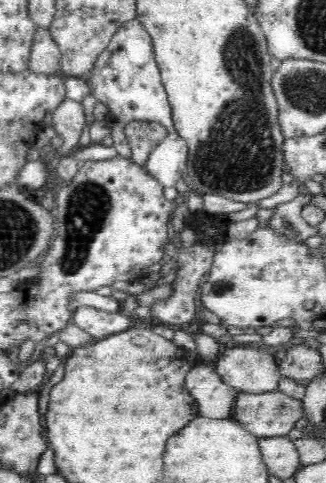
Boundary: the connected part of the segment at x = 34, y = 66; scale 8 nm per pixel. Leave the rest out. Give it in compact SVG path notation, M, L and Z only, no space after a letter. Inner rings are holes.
M35 26L29 68L41 74L60 73L60 50L48 26Z

